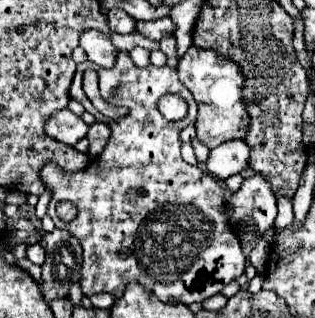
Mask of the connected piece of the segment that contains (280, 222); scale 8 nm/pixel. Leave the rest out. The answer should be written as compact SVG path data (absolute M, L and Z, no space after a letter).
M292 198L278 200L278 216L274 220L274 226L278 226L278 228L290 226L292 218L294 218L294 214L292 214Z

